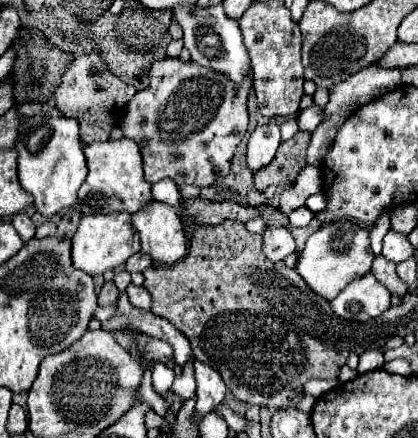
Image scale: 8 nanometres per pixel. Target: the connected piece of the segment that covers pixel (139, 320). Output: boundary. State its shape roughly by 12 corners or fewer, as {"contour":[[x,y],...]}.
{"contour":[[120,292],[117,312],[101,328],[141,330],[175,348],[183,366],[191,356],[189,340],[165,318],[135,308]]}

